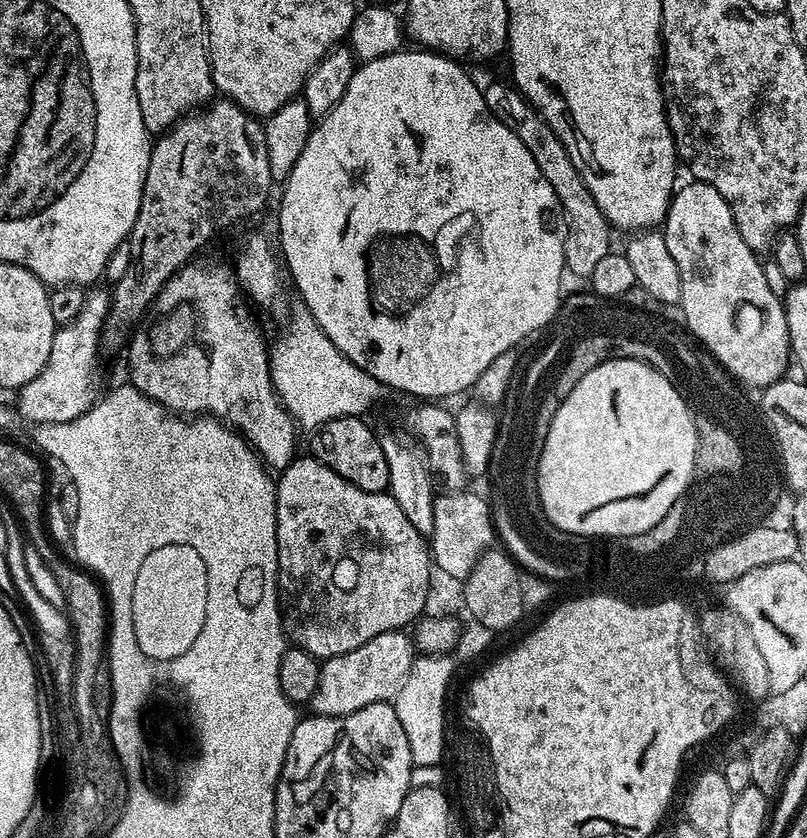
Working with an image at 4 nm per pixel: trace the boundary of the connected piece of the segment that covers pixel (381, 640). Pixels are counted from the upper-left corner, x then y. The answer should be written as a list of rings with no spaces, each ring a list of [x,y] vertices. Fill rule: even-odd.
[[[401,630],[378,634],[378,638],[362,642],[362,646],[358,646],[358,650],[350,650],[350,654],[338,654],[323,661],[318,674],[318,686],[310,702],[311,711],[318,716],[345,716],[371,704],[392,702],[417,657],[413,637]]]

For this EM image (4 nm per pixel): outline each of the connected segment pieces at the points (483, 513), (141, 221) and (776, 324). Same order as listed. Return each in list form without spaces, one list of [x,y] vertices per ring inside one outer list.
[[[447,491],[436,496],[434,530],[430,537],[433,565],[462,581],[469,576],[478,558],[493,545],[496,538],[491,503],[472,491]]]
[[[216,98],[211,101],[210,106],[203,110],[193,111],[191,114],[176,121],[175,125],[168,129],[159,137],[160,140],[151,145],[148,153],[148,169],[146,178],[142,182],[142,191],[140,193],[140,205],[138,206],[138,218],[132,221],[132,232],[126,237],[126,243],[130,246],[130,267],[126,270],[126,275],[118,278],[116,284],[110,288],[110,303],[108,305],[108,317],[104,320],[104,331],[102,333],[102,344],[105,349],[116,348],[124,334],[124,330],[129,331],[134,325],[138,324],[151,308],[156,296],[166,286],[168,279],[175,274],[178,269],[184,267],[193,259],[192,256],[199,250],[203,244],[208,244],[223,228],[228,228],[231,224],[236,224],[239,220],[244,220],[247,216],[252,216],[255,212],[260,212],[264,208],[264,203],[268,200],[268,195],[272,192],[274,179],[270,172],[269,155],[266,152],[266,134],[264,133],[264,124],[251,112],[245,108],[238,107],[233,100],[227,98]]]
[[[692,180],[688,184],[681,183],[672,194],[672,201],[668,207],[668,213],[662,225],[662,231],[666,238],[666,247],[670,249],[670,254],[674,258],[674,263],[678,265],[678,278],[682,278],[682,298],[680,299],[679,311],[684,311],[683,323],[687,331],[706,349],[707,353],[713,357],[725,369],[729,376],[735,378],[741,385],[763,390],[769,388],[775,380],[785,379],[790,364],[790,349],[788,347],[788,327],[786,326],[786,314],[784,313],[784,301],[781,297],[775,296],[770,290],[770,285],[766,283],[766,274],[761,257],[742,242],[742,234],[738,234],[738,226],[734,222],[734,214],[730,214],[730,206],[714,186],[710,186],[701,180]]]

